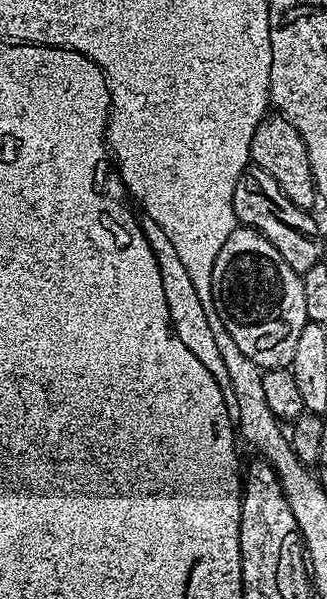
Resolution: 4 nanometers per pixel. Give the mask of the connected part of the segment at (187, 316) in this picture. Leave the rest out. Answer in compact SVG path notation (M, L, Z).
M148 217L141 219L140 225L144 232L145 239L148 240L149 247L157 258L157 267L160 268L160 279L166 298L166 306L169 312L170 324L175 336L180 339L183 346L186 347L194 357L204 365L204 368L211 372L212 378L216 380L223 394L230 394L233 398L233 391L229 383L228 372L225 371L224 360L217 351L216 340L213 339L212 328L208 325L208 320L204 316L204 310L197 299L196 288L193 287L193 280L189 279L189 274L184 269L184 264L180 261L179 253L169 242L168 236L164 233L164 228Z

